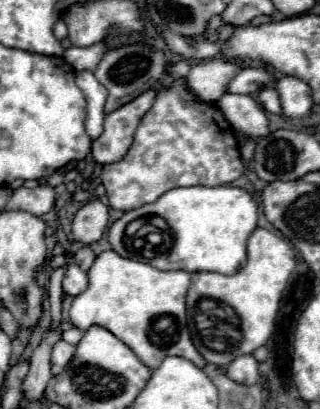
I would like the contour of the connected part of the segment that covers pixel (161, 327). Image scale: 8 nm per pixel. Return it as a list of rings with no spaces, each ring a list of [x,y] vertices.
[[[108,249],[96,257],[88,271],[88,289],[74,297],[70,307],[70,321],[82,333],[92,325],[100,325],[124,341],[142,363],[156,369],[164,357],[178,355],[204,367],[206,361],[190,341],[186,325],[186,291],[190,273],[186,271],[160,271],[148,263],[138,263],[120,257]]]

